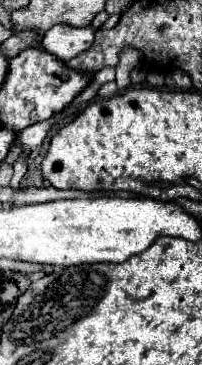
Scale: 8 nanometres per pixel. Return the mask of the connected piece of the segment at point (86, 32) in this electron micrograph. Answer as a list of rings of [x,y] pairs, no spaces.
[[[53,25],[43,37],[43,49],[57,55],[63,61],[69,61],[89,49],[95,39],[95,27],[73,27],[73,25]]]

